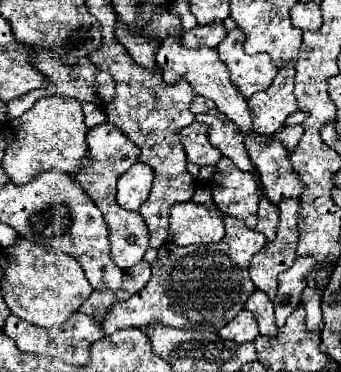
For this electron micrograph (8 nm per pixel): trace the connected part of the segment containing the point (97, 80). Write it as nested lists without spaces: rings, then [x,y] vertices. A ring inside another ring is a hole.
[[[34,47],[34,53],[34,67],[54,83],[58,93],[98,105],[106,105],[114,97],[112,77],[106,71],[94,67],[88,57],[80,59],[74,67],[68,67],[60,63],[50,51]]]

